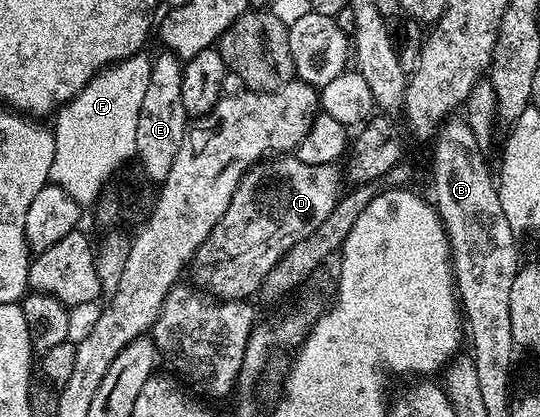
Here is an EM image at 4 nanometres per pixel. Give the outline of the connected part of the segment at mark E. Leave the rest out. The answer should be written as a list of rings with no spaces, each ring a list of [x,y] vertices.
[[[169,51],[160,53],[152,59],[151,83],[143,96],[136,132],[137,160],[140,160],[144,172],[157,184],[162,183],[169,174],[189,127],[189,117],[183,107],[182,61]]]

